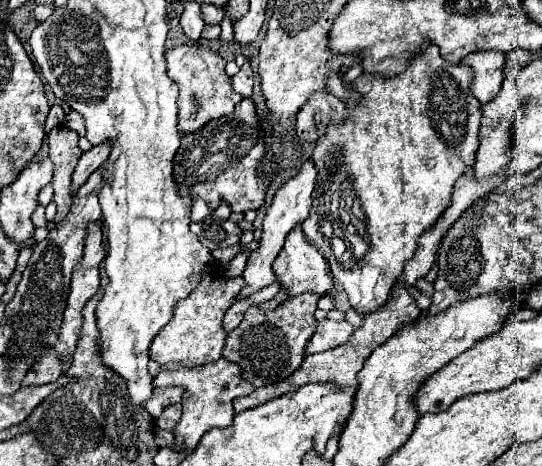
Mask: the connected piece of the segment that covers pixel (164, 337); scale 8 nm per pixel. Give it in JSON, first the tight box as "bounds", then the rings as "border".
{"bounds":[150,277,244,367],"border":[[[204,277],[200,287],[192,291],[186,299],[182,299],[176,305],[176,311],[168,325],[160,329],[156,339],[150,347],[150,357],[156,359],[160,365],[168,361],[178,361],[184,367],[196,367],[206,365],[222,357],[222,347],[226,339],[226,331],[222,329],[222,317],[232,305],[234,295],[238,295],[240,287],[244,287],[244,281],[240,277],[236,279],[224,279],[224,277]]]}

